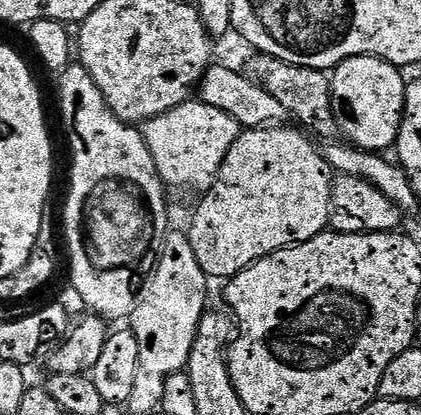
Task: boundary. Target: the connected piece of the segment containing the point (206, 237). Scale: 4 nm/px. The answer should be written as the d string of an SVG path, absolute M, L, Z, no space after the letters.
M289 127L242 131L219 170L217 181L210 191L204 193L202 200L205 201L198 206L193 216L193 229L188 229L187 235L206 277L218 276L221 282L228 281L272 252L291 244L307 242L330 227L334 173L325 161L322 149L316 148L312 144L314 141L304 131Z

